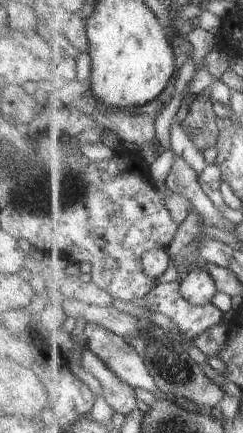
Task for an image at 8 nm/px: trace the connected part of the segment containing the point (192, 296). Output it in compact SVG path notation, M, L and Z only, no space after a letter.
M202 268L192 269L180 280L181 293L193 305L207 305L218 293L212 275Z

